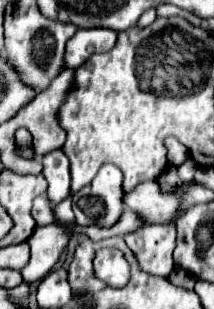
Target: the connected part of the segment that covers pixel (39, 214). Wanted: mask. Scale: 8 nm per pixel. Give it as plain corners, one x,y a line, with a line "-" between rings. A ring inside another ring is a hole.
39,198
35,204
33,204
33,220
35,220
35,226
47,226
53,222
53,212
51,212
51,204
47,198

